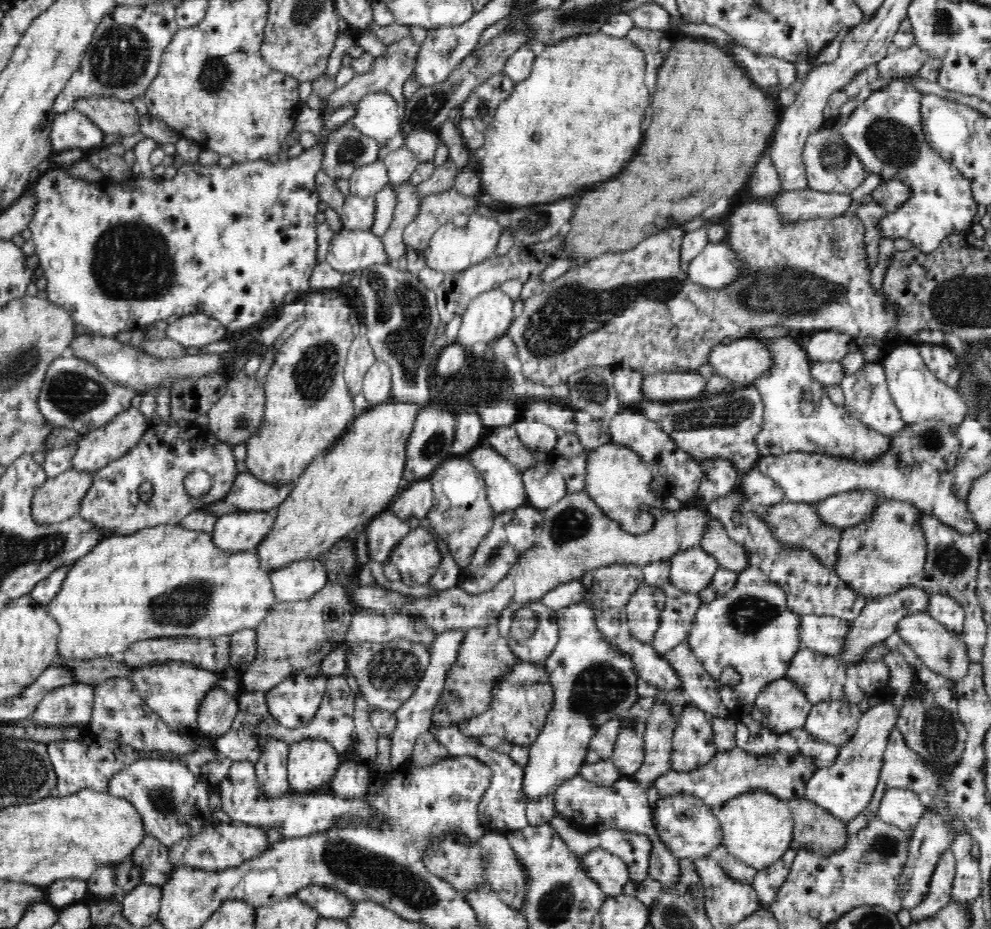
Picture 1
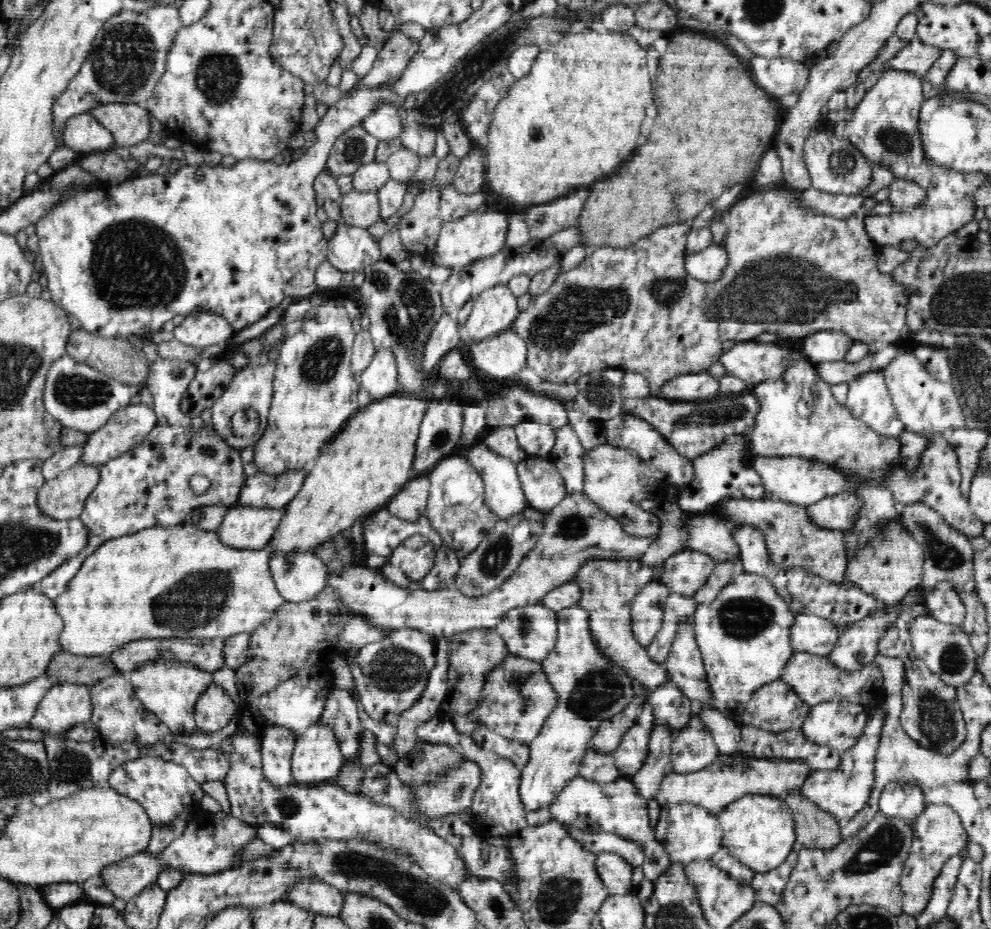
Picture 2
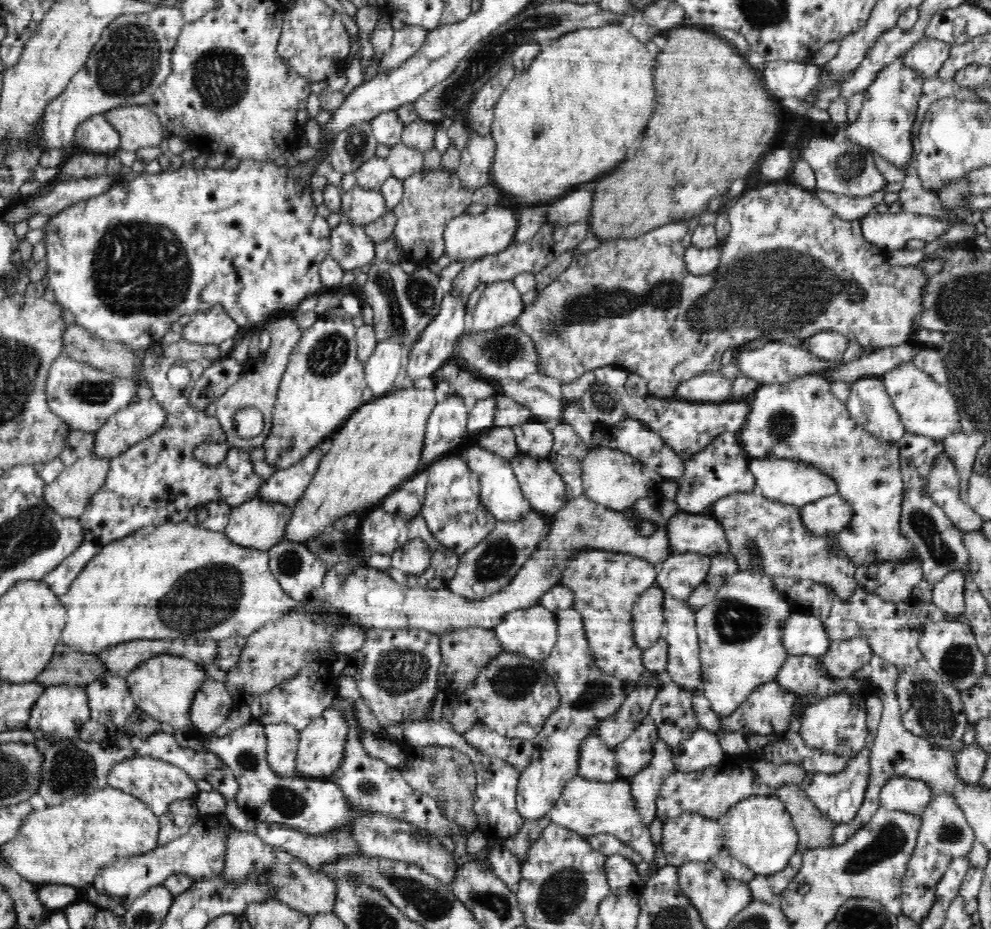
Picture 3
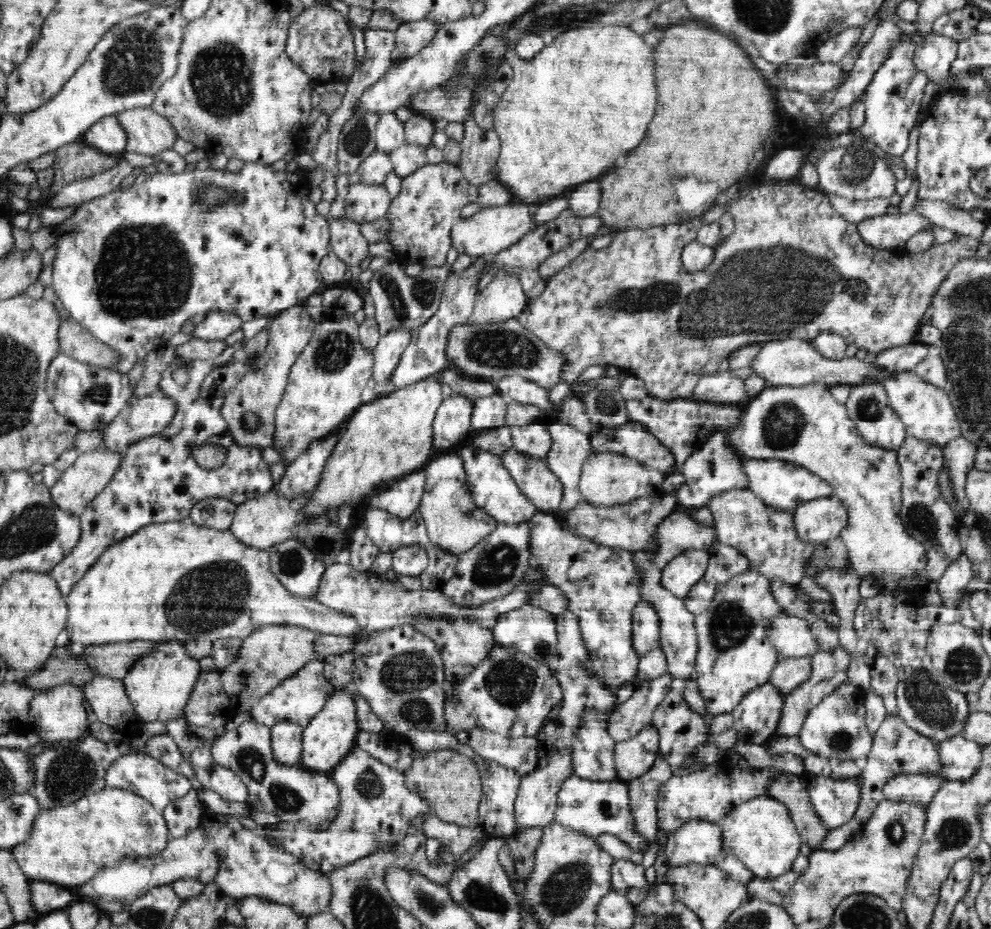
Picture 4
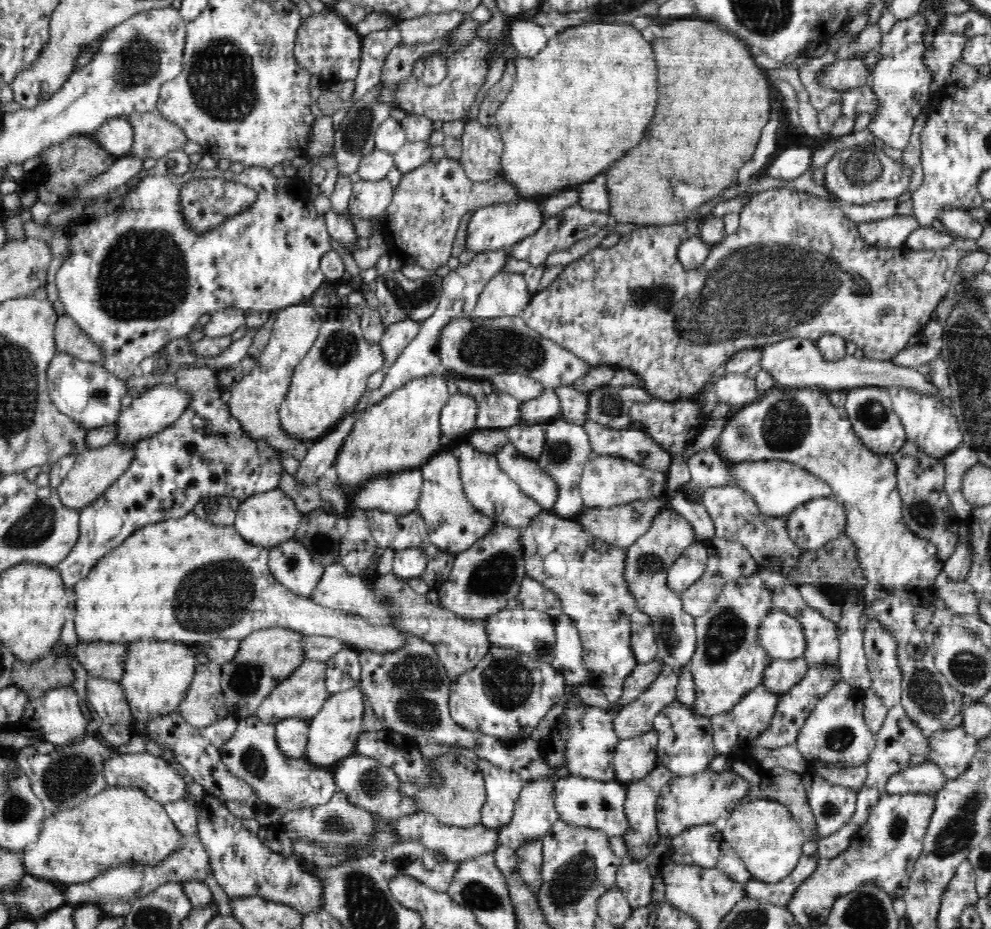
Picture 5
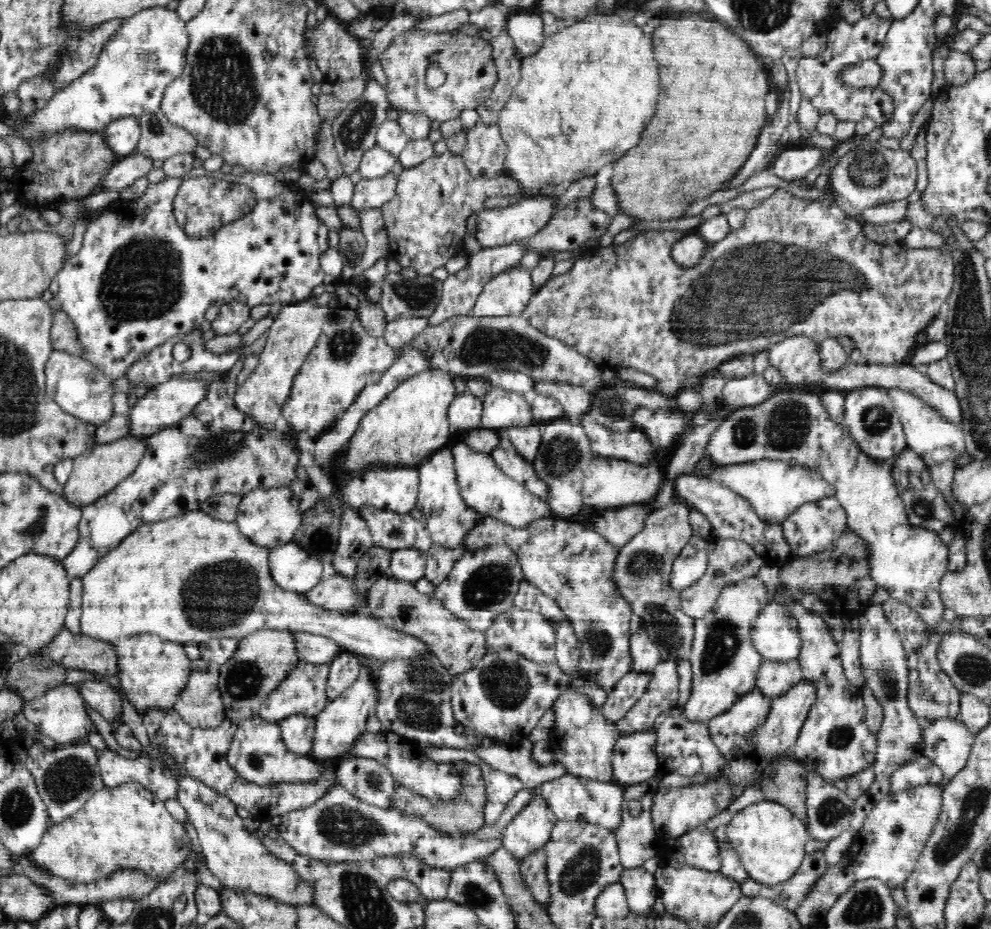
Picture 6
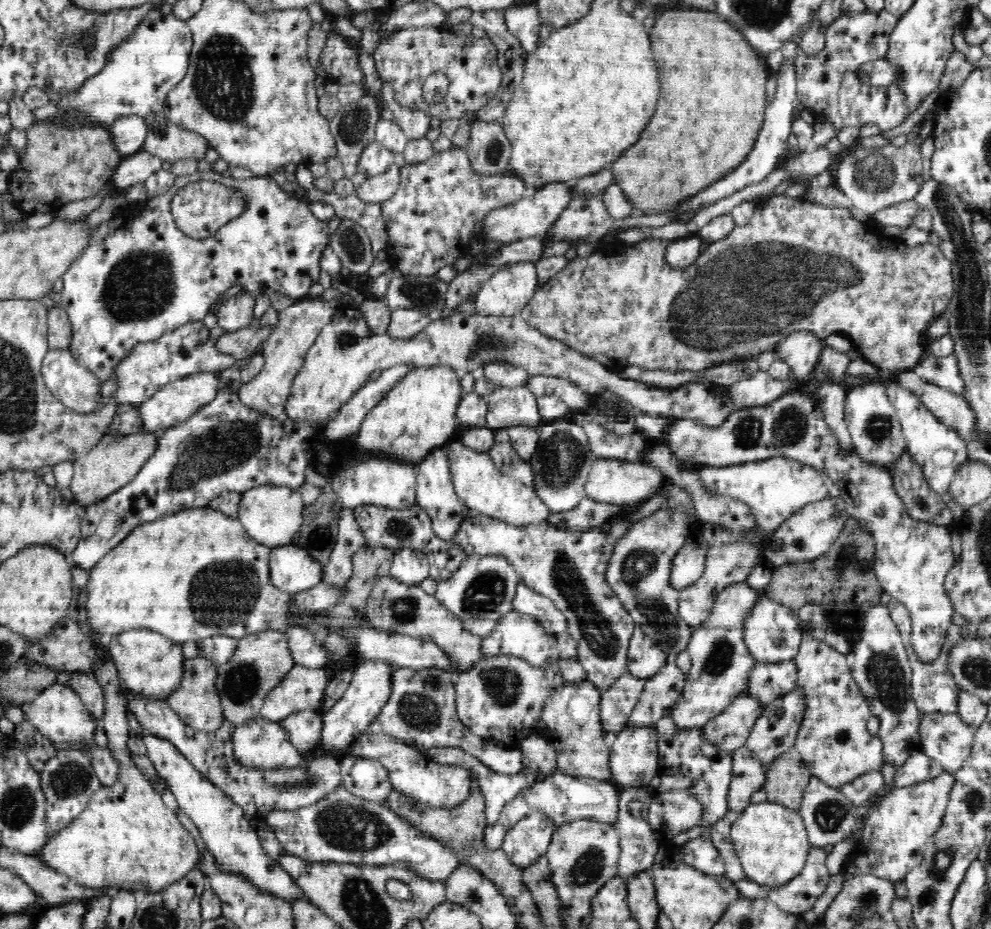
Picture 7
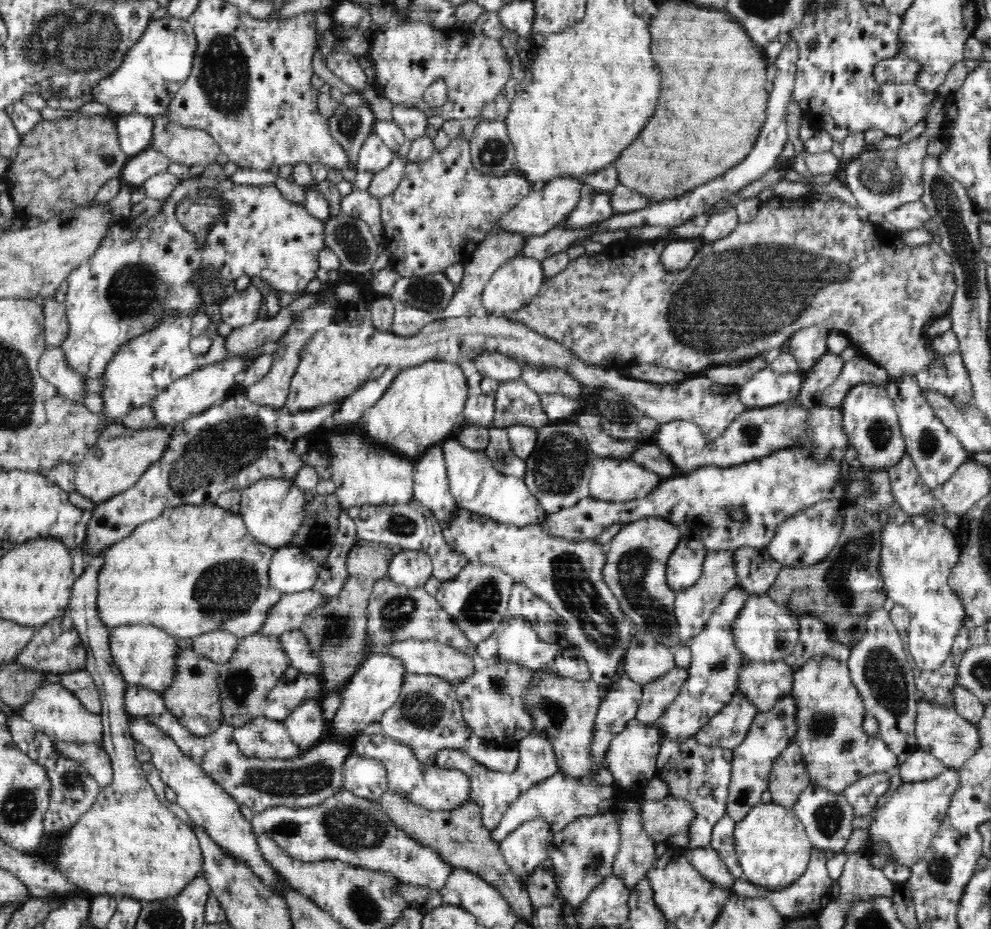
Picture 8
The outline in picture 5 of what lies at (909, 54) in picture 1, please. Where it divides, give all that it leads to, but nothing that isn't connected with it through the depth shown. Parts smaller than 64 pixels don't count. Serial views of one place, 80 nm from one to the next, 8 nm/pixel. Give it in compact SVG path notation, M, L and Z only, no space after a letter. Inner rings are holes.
M938 32L927 48L925 65L930 68L934 81L940 88L951 87L954 62L961 58L961 52L969 39L961 34Z

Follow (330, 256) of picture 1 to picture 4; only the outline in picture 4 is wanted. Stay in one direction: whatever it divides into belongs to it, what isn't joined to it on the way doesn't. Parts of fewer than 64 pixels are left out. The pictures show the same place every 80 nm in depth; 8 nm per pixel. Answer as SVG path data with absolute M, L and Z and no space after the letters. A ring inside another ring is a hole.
M346 216L328 217L329 233L334 254L346 263L346 266L358 266L368 258L369 241L360 233L360 225Z

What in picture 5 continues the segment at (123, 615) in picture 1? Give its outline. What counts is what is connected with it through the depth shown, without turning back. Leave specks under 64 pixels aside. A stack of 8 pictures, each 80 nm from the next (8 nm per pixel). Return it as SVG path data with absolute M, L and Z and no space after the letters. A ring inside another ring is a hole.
M194 511L183 517L146 524L142 528L136 529L136 532L133 532L132 536L129 536L124 542L121 542L116 548L113 548L109 554L100 558L100 561L92 568L88 576L79 580L73 586L73 589L76 596L75 615L73 616L74 628L79 641L104 641L107 643L126 644L129 641L144 640L144 636L152 636L152 638L159 641L170 641L192 646L195 643L206 643L216 637L241 641L251 632L265 628L280 627L300 632L305 636L316 635L340 639L340 642L344 643L346 648L352 648L356 651L376 651L376 654L394 654L394 652L400 652L402 648L406 648L406 644L408 644L408 637L397 627L390 624L372 624L370 621L364 620L362 616L352 615L351 613L322 606L315 603L311 598L297 595L295 592L284 588L270 573L269 549L248 544L243 539L243 536L240 536L240 533L236 532L233 525L212 524L211 521L198 517Z

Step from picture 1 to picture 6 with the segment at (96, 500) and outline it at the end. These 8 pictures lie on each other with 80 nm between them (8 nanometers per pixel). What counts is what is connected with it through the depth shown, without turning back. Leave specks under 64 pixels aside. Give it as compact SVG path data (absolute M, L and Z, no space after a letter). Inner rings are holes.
M222 380L207 382L207 387L207 398L198 403L184 420L146 438L148 450L144 452L144 458L134 473L122 480L112 492L82 508L79 539L70 555L63 560L70 581L86 575L141 524L160 522L185 512L196 511L215 495L234 494L242 498L257 489L287 487L290 482L294 482L296 468L300 468L300 432L294 431L282 421L274 430L262 429L256 425L254 418L236 408L234 399L226 393Z

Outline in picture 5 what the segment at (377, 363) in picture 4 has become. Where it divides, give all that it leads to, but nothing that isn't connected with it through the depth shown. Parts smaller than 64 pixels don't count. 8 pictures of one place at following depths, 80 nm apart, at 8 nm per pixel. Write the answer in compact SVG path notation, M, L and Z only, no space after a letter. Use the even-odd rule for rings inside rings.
M402 320L390 324L384 331L382 338L378 341L380 348L386 355L386 366L382 368L385 372L390 368L400 353L410 344L410 341L418 334L421 322L415 320Z

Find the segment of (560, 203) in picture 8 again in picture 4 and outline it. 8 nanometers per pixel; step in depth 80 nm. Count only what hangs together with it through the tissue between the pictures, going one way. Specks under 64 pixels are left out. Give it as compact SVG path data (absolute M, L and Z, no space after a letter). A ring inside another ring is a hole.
M526 202L516 203L516 206L482 207L473 216L456 221L451 232L451 246L458 254L468 254L472 258L497 255L531 233L535 227Z

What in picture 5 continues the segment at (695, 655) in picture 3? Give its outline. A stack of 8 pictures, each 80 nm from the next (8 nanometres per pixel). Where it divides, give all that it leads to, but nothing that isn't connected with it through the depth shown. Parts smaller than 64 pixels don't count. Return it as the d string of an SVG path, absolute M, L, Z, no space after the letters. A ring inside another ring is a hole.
M666 508L652 518L648 532L642 533L625 550L624 582L636 599L637 610L648 615L649 626L656 635L657 657L676 672L686 668L696 650L695 618L683 609L681 595L667 585L668 570L690 544L697 542L694 527L673 509Z

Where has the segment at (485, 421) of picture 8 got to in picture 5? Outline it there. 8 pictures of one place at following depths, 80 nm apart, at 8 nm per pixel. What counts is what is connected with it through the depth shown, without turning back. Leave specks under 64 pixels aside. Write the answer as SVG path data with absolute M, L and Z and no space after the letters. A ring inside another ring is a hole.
M460 392L450 396L444 404L444 412L440 418L444 420L444 445L451 444L466 432L476 429L476 413L478 412L477 401L471 396Z

